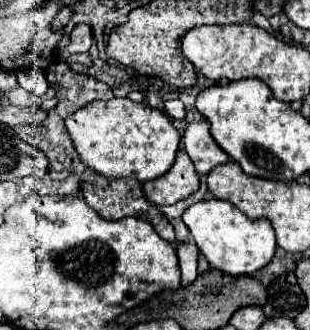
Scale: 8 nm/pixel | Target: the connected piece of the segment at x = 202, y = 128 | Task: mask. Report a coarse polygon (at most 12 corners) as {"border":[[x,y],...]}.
{"border":[[206,120],[190,122],[182,142],[198,174],[230,156]]}

